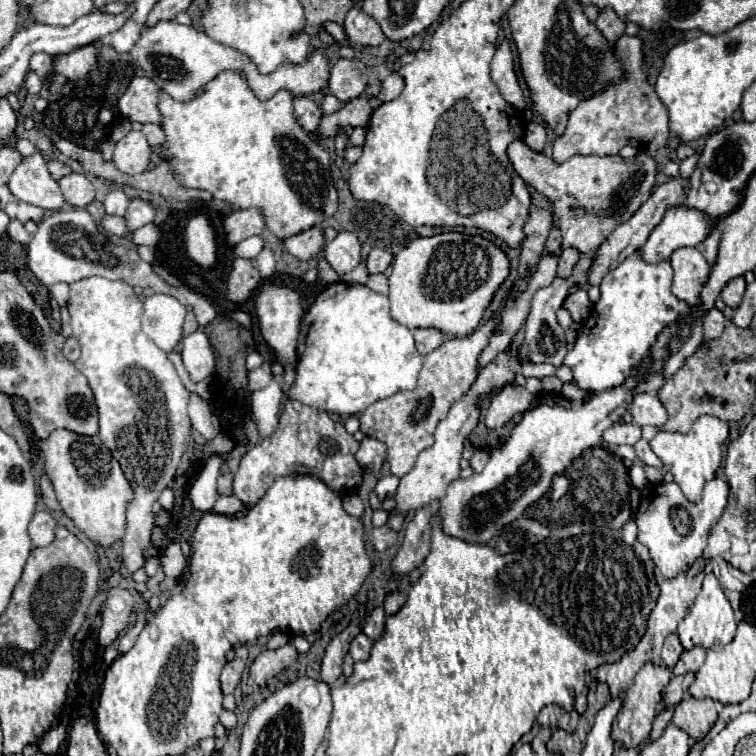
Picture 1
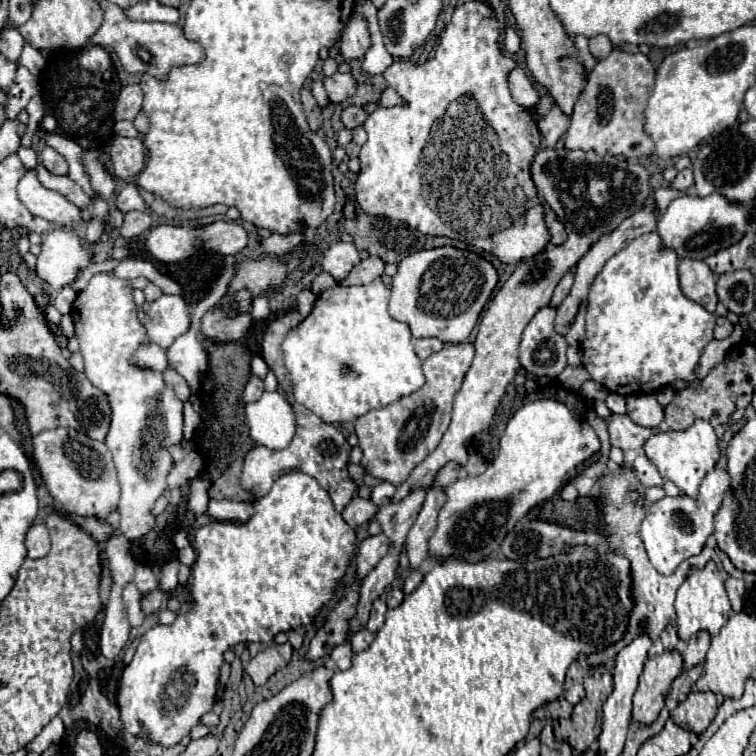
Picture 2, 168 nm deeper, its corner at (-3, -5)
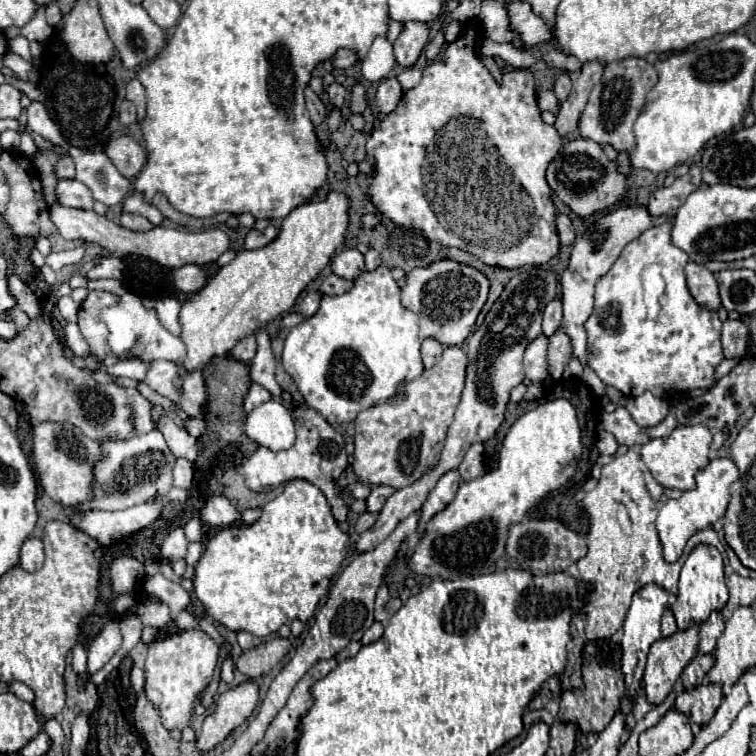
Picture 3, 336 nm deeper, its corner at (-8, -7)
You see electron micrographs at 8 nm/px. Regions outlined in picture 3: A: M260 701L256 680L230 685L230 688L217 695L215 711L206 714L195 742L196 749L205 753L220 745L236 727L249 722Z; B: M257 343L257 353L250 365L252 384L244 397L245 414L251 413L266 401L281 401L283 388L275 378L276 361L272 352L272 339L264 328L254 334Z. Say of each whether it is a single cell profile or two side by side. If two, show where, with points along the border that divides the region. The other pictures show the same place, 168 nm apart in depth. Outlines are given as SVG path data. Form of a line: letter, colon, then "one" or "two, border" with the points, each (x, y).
A: one
B: two, border (252, 382), (260, 384), (271, 395), (272, 399)

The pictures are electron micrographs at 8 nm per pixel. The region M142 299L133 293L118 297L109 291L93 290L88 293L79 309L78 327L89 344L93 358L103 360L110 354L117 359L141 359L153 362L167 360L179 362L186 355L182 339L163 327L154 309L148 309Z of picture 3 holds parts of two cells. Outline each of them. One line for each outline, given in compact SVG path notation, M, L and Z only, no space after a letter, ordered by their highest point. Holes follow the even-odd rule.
M93 290L88 293L79 309L78 327L83 338L89 344L93 358L103 360L109 354L108 330L99 320L99 314L103 308L110 307L118 300L118 295L109 291Z
M127 292L121 295L115 304L101 310L99 320L107 326L110 356L122 360L134 358L146 362L155 360L179 362L186 355L182 339L163 327L155 308L148 309L141 301L139 296Z

